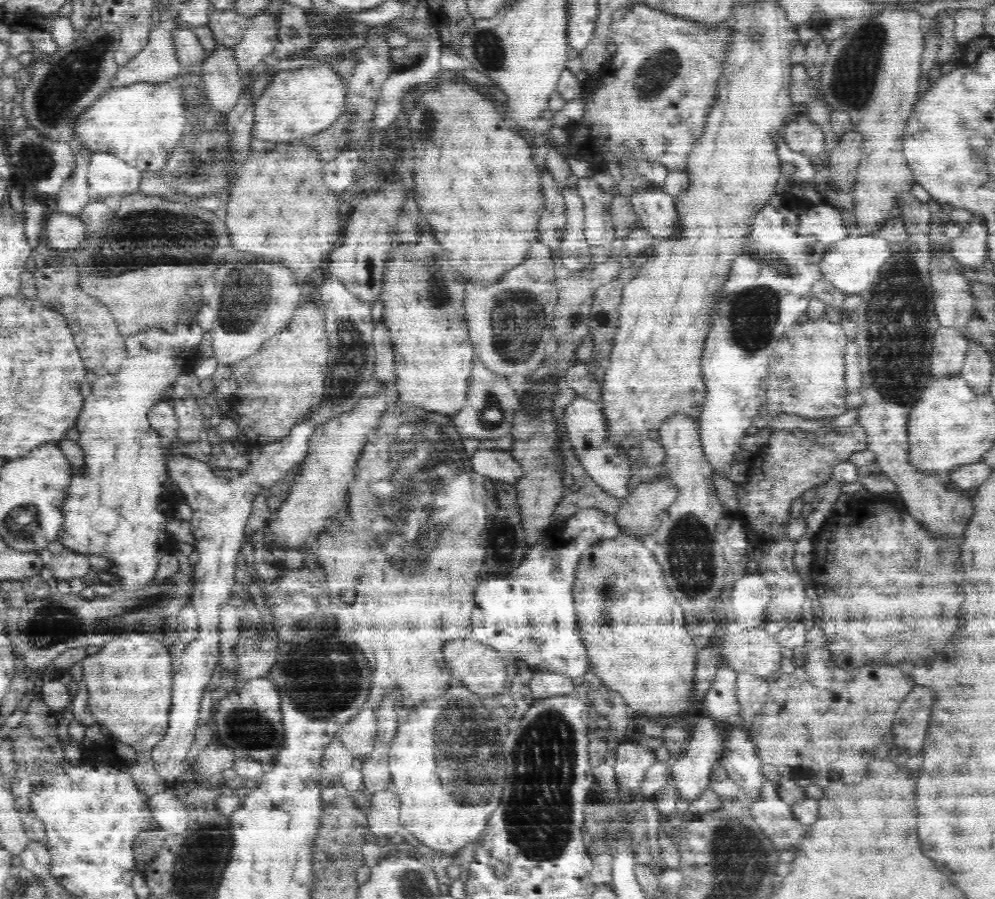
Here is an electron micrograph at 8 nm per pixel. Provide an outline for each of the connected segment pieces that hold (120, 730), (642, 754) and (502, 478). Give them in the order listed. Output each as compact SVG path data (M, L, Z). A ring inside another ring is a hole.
M130 632L112 636L106 646L96 647L94 654L86 655L81 661L83 678L86 676L84 680L88 680L90 688L89 708L96 716L94 719L110 728L114 740L135 748L137 763L126 771L133 778L140 796L167 791L170 785L158 774L148 748L156 746L170 729L175 670L170 648L152 632Z
M624 740L616 746L616 778L620 778L620 784L632 784L632 788L638 790L640 778L644 770L648 770L654 764L654 751L644 750L640 745L630 746L630 742Z
M477 449L472 456L472 466L494 483L515 485L522 476L520 465L508 450Z

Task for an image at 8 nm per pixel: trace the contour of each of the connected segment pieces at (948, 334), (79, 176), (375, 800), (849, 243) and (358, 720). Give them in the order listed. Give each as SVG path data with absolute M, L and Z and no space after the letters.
M940 327L933 340L929 366L932 380L961 378L970 344L959 329Z
M81 149L78 156L79 166L72 177L65 180L62 190L56 196L54 210L59 213L78 217L92 197L92 191L88 184L86 165L90 159L90 150Z
M378 791L369 794L369 811L366 813L368 834L390 836L394 839L400 834L398 799L390 791Z
M860 232L858 236L848 236L835 243L820 260L824 277L828 277L834 285L849 295L861 292L880 276L884 264L894 256L894 244L884 235L872 236L868 232Z
M364 708L356 718L346 722L338 733L358 762L368 758L377 743L377 720L374 712L370 708Z

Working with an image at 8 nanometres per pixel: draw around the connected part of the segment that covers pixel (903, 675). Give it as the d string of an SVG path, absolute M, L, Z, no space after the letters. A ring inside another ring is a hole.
M828 640L826 652L808 650L804 664L795 668L796 672L802 672L800 676L774 671L767 677L769 693L750 730L761 762L810 772L821 783L860 780L865 764L871 759L868 756L876 752L876 744L893 726L896 708L915 682L911 670L904 672L892 660L840 666L835 657L832 658L832 642Z

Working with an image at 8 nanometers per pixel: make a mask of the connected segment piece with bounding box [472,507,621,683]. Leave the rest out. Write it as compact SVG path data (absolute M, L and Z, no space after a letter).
M578 509L563 520L562 526L548 524L540 542L540 560L523 558L514 574L484 580L476 592L474 636L486 646L504 650L516 660L526 662L534 673L561 674L573 682L581 680L591 670L590 657L576 628L576 612L572 600L572 584L580 559L596 543L621 535L614 515L606 509Z

